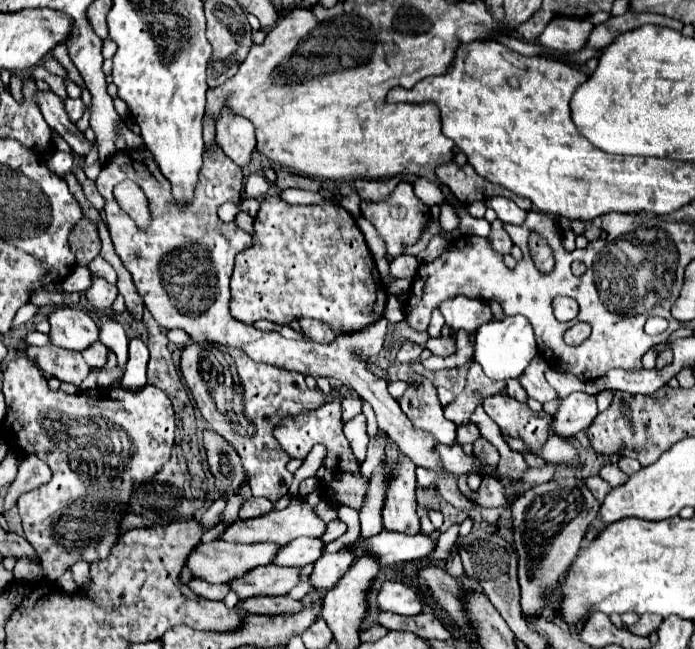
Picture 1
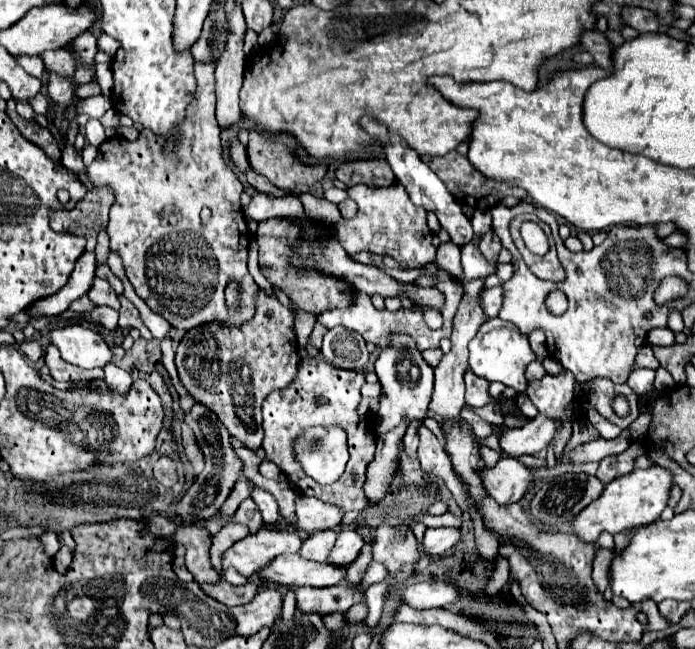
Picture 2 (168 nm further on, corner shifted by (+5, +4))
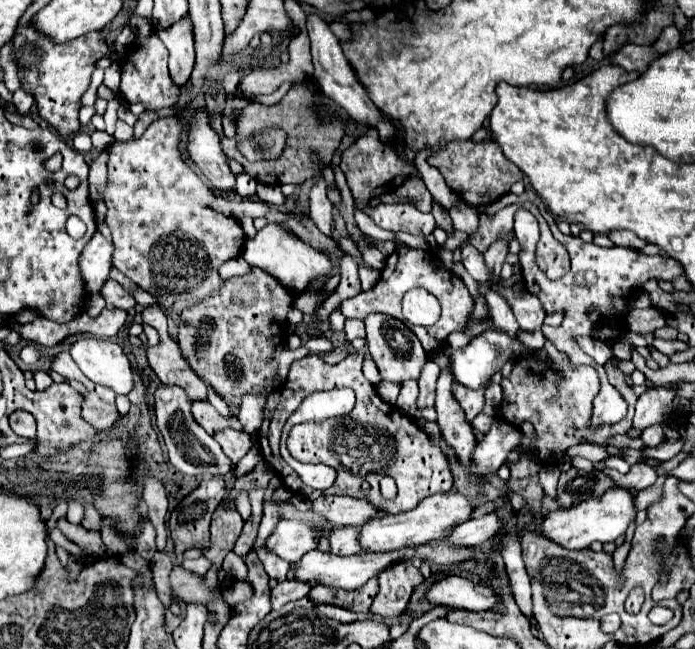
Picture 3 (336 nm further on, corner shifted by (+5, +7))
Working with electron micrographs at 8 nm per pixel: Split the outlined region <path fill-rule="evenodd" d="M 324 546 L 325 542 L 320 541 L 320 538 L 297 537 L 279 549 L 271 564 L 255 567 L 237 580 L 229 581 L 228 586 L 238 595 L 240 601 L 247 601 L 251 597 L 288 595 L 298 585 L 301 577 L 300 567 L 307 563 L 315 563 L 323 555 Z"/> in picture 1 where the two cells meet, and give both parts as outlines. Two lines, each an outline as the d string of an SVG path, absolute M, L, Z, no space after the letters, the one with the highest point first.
M297 537L279 549L271 564L279 567L303 567L307 563L315 563L322 556L325 542L320 538Z
M268 564L255 567L237 580L229 581L228 586L240 601L251 597L288 595L298 585L300 575L300 568Z

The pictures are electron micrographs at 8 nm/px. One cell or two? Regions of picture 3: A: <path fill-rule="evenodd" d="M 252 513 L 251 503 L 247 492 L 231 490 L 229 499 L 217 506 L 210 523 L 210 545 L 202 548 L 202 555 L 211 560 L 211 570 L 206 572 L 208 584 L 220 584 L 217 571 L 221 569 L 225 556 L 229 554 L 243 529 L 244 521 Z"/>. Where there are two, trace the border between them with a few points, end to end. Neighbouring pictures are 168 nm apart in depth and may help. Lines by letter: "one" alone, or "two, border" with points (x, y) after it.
A: two, border (240, 493), (235, 499), (235, 507), (244, 520)

